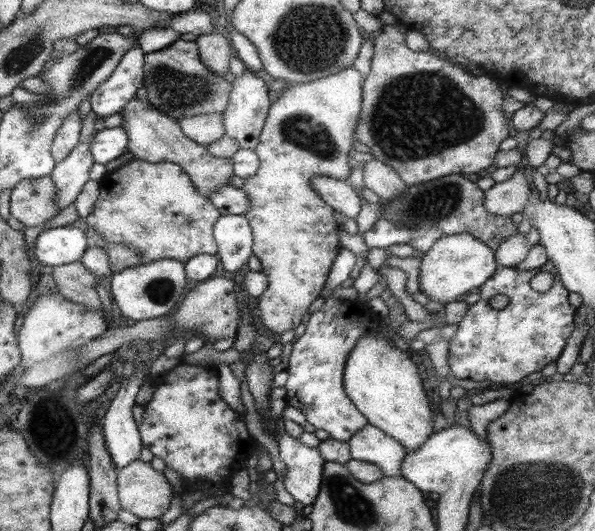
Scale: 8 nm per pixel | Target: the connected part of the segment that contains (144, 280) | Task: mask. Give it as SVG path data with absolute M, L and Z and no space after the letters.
M172 259L133 265L112 274L111 294L114 307L135 321L165 316L182 300L186 279L184 264Z

